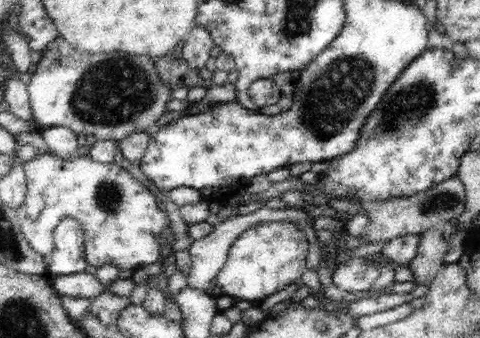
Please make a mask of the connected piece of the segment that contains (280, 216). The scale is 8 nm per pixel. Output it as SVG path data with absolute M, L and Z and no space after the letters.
M263 205L254 211L254 213L248 213L248 215L232 216L213 227L213 230L206 235L206 237L194 240L189 247L188 253L191 257L191 266L189 276L187 277L187 285L201 292L217 295L218 291L214 285L214 277L218 275L220 269L226 261L228 251L230 251L230 245L234 243L235 239L238 239L238 235L242 235L242 231L258 225L258 223L268 223L268 221L288 221L297 225L304 225L313 222L310 216L306 215L306 212L297 210L295 208L282 208L271 209L268 206Z

